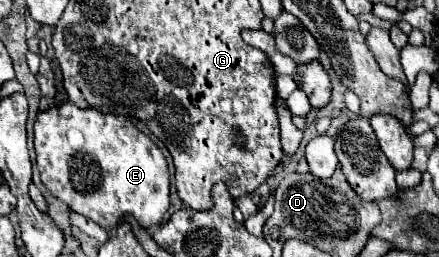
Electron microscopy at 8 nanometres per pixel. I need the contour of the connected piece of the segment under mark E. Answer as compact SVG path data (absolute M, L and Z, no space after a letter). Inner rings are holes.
M64 103L38 113L34 123L34 149L40 179L46 189L66 203L74 213L92 219L108 233L116 227L116 217L132 215L140 227L150 229L160 225L162 215L170 207L170 171L158 145L134 127L122 115L104 115L98 109L80 109L74 103Z

